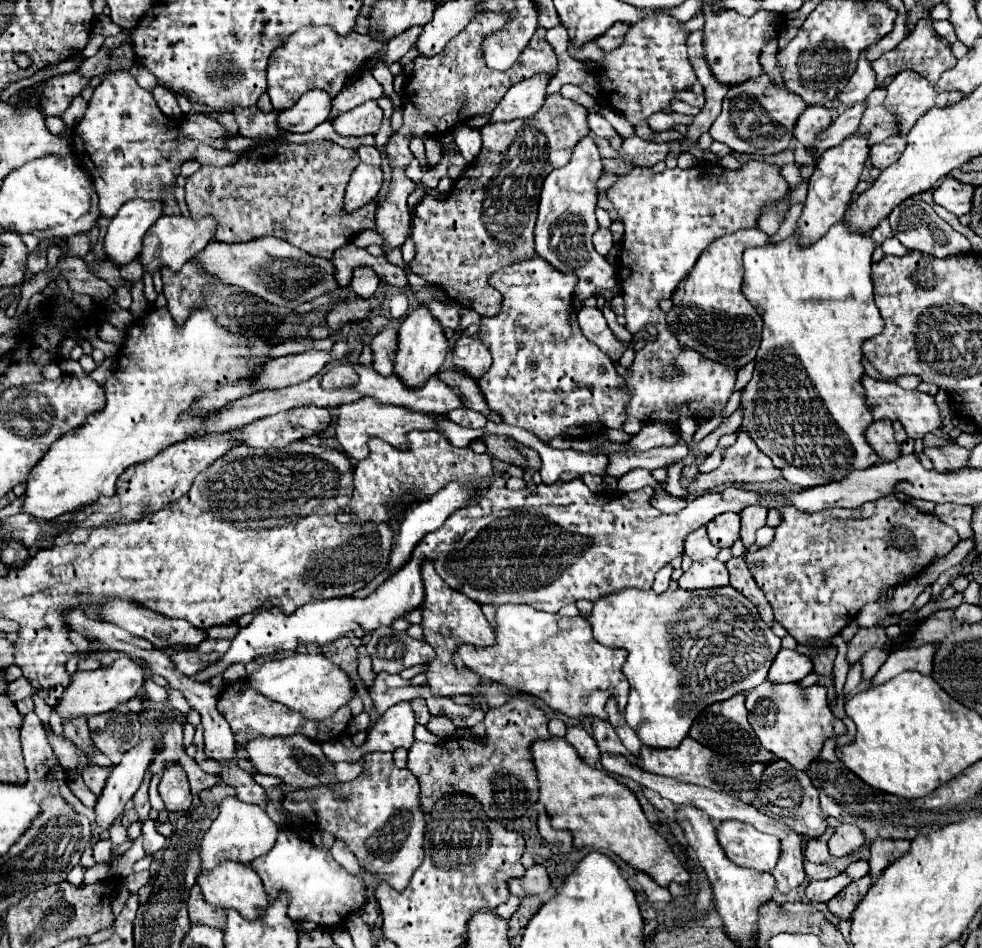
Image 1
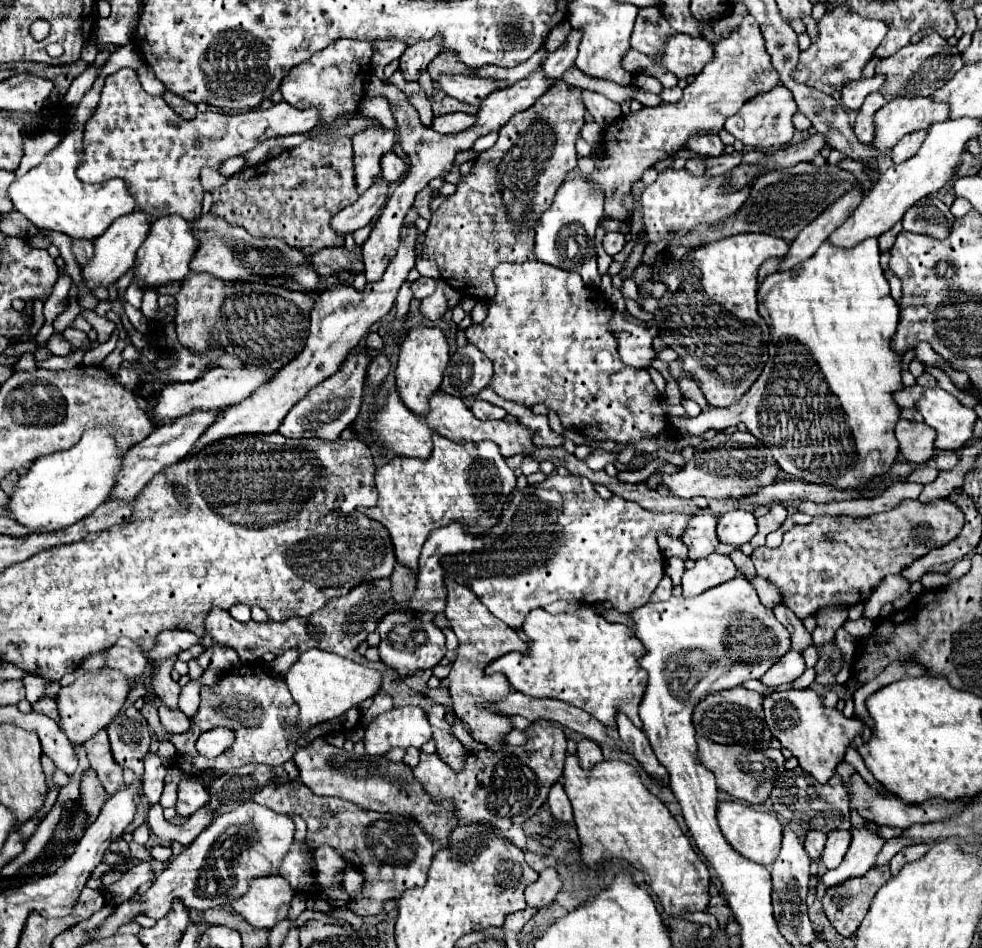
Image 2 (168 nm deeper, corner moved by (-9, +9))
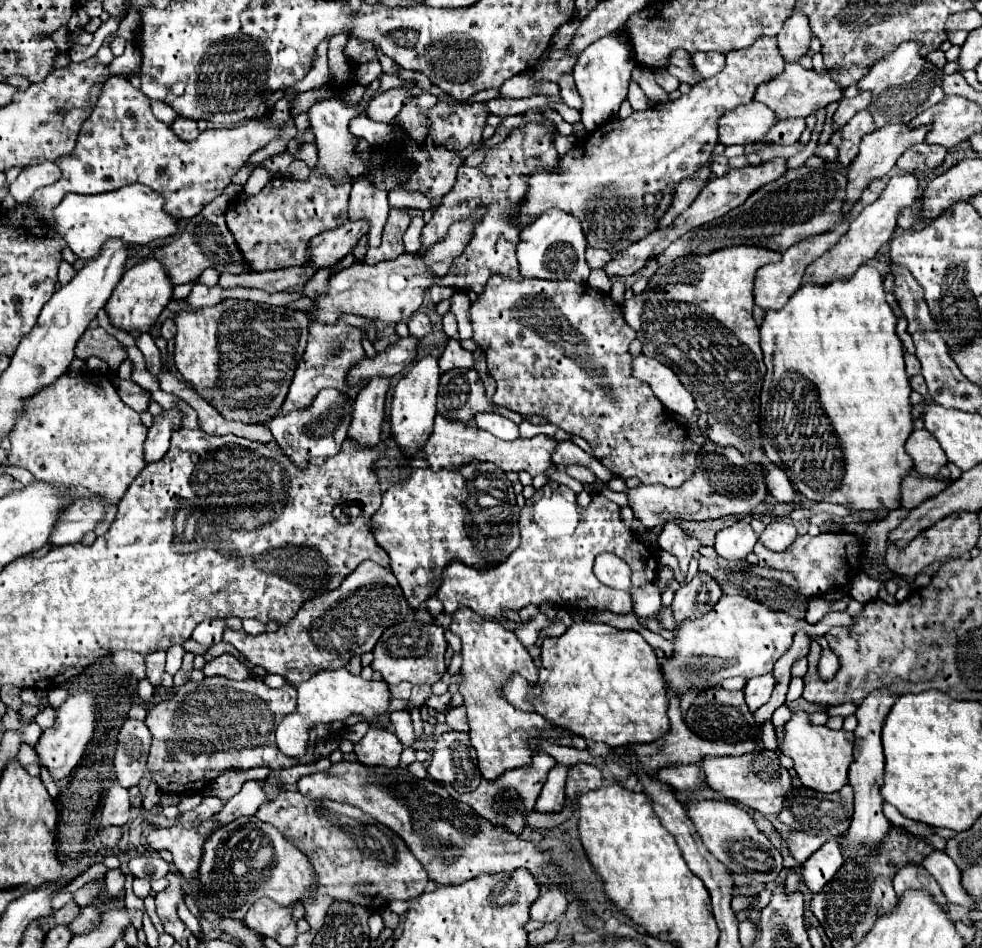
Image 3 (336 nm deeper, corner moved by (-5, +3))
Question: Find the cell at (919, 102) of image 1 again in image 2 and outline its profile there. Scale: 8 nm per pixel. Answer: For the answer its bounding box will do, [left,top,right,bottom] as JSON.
[872,97,948,153]

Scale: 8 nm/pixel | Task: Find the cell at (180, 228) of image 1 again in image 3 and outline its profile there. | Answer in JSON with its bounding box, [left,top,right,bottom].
[104,253,174,331]

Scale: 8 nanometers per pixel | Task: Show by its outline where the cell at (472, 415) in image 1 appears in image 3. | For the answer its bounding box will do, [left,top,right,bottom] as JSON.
[474,413,518,441]

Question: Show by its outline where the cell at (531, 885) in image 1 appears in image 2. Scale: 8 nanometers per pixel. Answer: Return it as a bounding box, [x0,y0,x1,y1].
[526,869,562,909]

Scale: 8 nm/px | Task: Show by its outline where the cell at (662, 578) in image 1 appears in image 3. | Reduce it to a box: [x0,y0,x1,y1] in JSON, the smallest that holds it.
[632,583,662,617]

